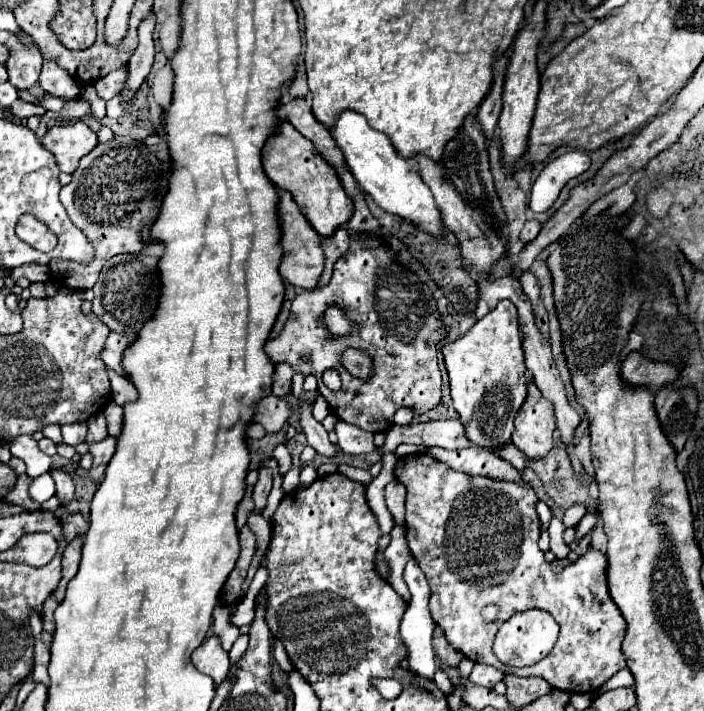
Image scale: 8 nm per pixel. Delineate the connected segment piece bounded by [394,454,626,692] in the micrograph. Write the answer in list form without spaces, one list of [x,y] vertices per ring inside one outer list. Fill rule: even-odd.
[[[408,454],[398,460],[394,476],[408,488],[406,498],[406,540],[412,556],[428,578],[432,596],[430,596],[430,614],[434,622],[444,630],[444,636],[450,646],[460,650],[472,662],[490,664],[504,674],[516,676],[540,676],[552,688],[564,692],[596,692],[610,676],[626,668],[624,654],[620,644],[626,634],[626,622],[616,610],[606,586],[606,556],[592,546],[574,562],[556,560],[546,562],[544,552],[538,548],[540,538],[540,520],[536,512],[536,494],[528,482],[502,482],[484,476],[470,476],[454,472],[452,468],[436,462],[428,454]],[[496,602],[500,614],[494,622],[484,622],[480,610],[486,604]],[[526,608],[544,608],[560,624],[560,640],[554,650],[536,662],[534,666],[514,668],[504,666],[492,654],[492,642],[496,630],[512,614]]]

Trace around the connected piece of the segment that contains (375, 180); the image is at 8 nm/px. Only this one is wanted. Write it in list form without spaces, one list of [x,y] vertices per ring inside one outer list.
[[[342,110],[334,118],[334,124],[328,128],[328,132],[332,134],[336,146],[342,150],[344,162],[360,188],[370,194],[380,208],[418,224],[432,236],[440,234],[440,212],[430,188],[422,182],[418,174],[416,162],[402,158],[386,134],[370,128],[366,118],[354,110]]]

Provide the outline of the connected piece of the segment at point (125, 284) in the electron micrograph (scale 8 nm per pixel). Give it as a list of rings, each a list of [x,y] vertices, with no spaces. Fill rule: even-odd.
[[[116,254],[110,258],[102,272],[100,280],[94,286],[94,300],[92,312],[112,330],[118,334],[138,334],[146,322],[152,320],[158,300],[160,300],[160,270],[158,270],[158,256],[144,256],[144,254]]]

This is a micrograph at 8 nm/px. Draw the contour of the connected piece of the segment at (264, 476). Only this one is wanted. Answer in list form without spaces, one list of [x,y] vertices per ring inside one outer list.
[[[260,468],[260,476],[258,476],[258,482],[254,486],[254,492],[252,492],[252,500],[254,500],[254,512],[262,514],[264,506],[266,506],[266,498],[272,490],[272,474],[270,470],[266,468]]]

